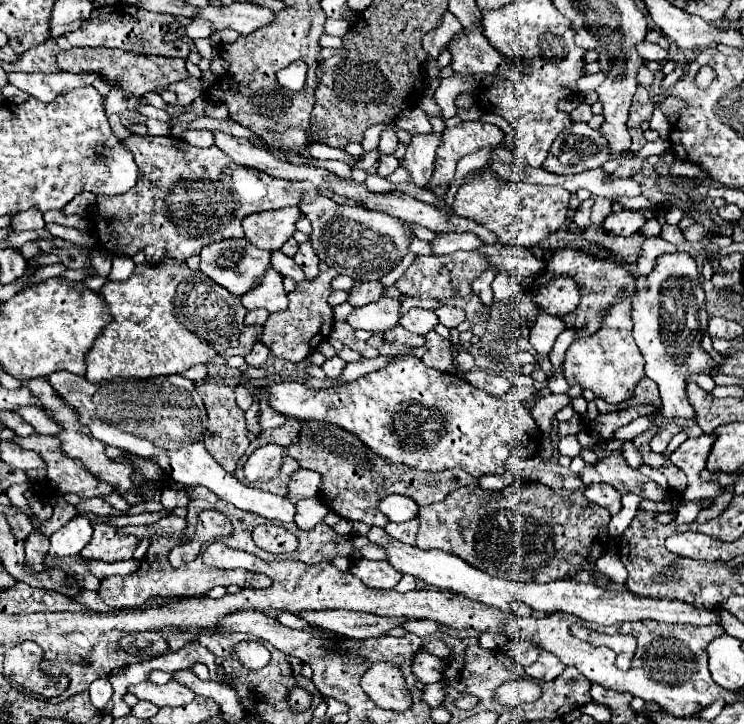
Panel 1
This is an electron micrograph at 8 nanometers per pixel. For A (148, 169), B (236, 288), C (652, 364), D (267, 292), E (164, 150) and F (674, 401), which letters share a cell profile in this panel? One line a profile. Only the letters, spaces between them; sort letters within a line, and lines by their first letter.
A E
B
C F
D

